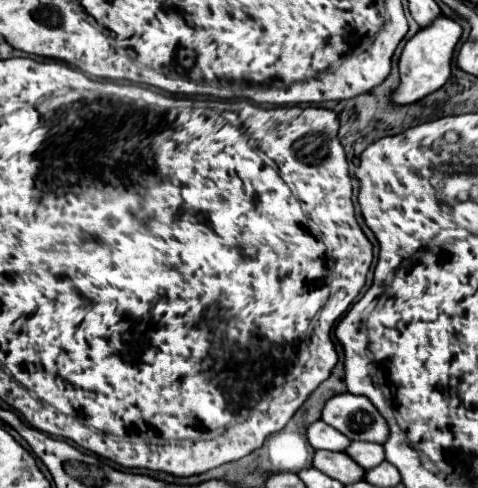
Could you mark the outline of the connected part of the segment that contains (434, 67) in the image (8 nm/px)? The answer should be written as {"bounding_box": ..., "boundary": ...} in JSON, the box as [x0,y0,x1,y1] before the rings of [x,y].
{"bounding_box":[394,14,462,104],"boundary":[[[438,14],[432,24],[420,28],[404,46],[402,56],[398,60],[400,68],[400,86],[394,94],[396,104],[412,104],[414,100],[424,98],[426,94],[432,94],[434,90],[442,88],[446,80],[450,78],[450,60],[454,54],[454,46],[458,44],[462,36],[462,26],[444,14]]]}

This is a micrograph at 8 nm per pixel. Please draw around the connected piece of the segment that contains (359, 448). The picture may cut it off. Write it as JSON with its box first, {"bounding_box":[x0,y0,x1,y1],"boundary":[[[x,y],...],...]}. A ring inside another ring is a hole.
{"bounding_box":[346,442,384,470],"boundary":[[[352,442],[350,448],[346,448],[346,454],[352,456],[362,468],[370,470],[384,462],[384,446],[372,444],[372,442]]]}

